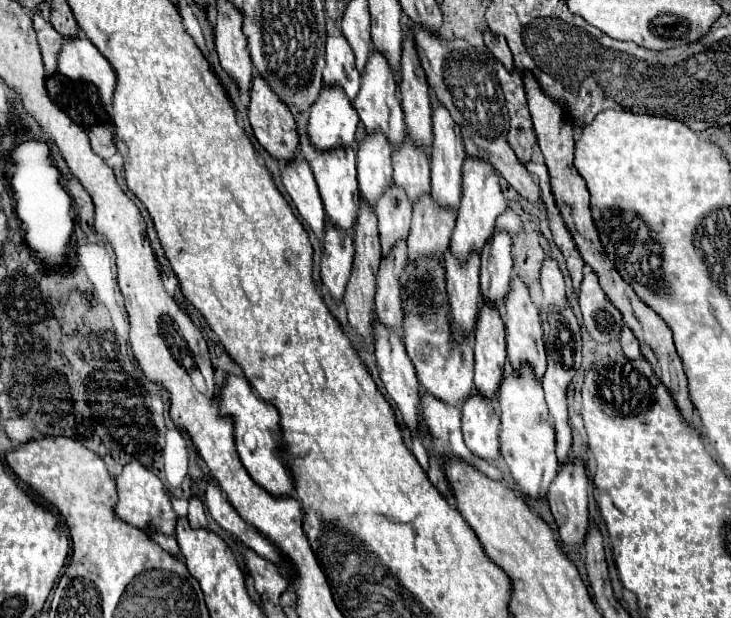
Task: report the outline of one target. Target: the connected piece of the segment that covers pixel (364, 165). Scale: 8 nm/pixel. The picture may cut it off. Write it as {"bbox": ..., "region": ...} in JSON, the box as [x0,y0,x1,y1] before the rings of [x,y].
{"bbox":[355,129,391,207],"region":[[[363,129],[363,135],[355,139],[355,149],[361,195],[371,203],[371,207],[375,207],[375,199],[379,199],[379,193],[383,193],[391,185],[391,145],[387,143],[387,137],[383,133],[367,133]]]}

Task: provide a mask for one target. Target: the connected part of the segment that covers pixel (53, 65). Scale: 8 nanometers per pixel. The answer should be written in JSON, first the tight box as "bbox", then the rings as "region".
{"bbox":[33,15,63,73],"region":[[[33,15],[33,27],[35,27],[37,39],[39,39],[45,69],[47,69],[47,73],[55,73],[57,71],[57,57],[59,57],[59,51],[63,45],[63,37],[53,29],[49,19],[43,15]]]}

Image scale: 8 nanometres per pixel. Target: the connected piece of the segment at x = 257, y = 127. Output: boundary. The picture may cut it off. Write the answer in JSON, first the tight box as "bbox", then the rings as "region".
{"bbox":[249,75,299,161],"region":[[[253,75],[253,87],[251,87],[251,103],[249,103],[249,121],[255,131],[255,137],[259,143],[277,159],[277,161],[289,161],[293,159],[295,151],[299,149],[299,133],[297,123],[293,119],[293,113],[289,107],[271,91],[271,87],[263,81],[261,75]]]}

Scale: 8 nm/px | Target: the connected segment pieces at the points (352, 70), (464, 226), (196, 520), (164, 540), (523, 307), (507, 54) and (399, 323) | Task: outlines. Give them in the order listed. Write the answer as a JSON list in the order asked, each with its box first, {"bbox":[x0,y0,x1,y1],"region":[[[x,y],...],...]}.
[{"bbox":[323,33,361,101],"region":[[[339,33],[335,37],[333,35],[327,37],[325,59],[327,59],[327,65],[323,69],[323,81],[339,83],[343,89],[347,89],[347,95],[353,101],[355,95],[359,93],[361,73],[357,71],[353,49],[347,43],[347,39],[343,37],[343,33]]]},{"bbox":[451,155,509,261],"region":[[[465,155],[461,187],[463,187],[461,189],[461,203],[459,203],[459,211],[457,211],[457,223],[455,223],[455,229],[451,235],[451,251],[457,259],[465,261],[473,249],[481,253],[485,241],[493,233],[495,219],[509,209],[509,203],[499,187],[499,177],[497,177],[495,169],[487,159]]]},{"bbox":[189,497,207,527],"region":[[[189,497],[189,523],[191,527],[207,527],[207,517],[205,517],[205,509],[199,497]]]},{"bbox":[115,459,179,555],"region":[[[131,459],[123,467],[123,473],[117,477],[117,491],[119,491],[119,503],[115,507],[115,513],[119,515],[119,519],[139,529],[149,529],[151,539],[157,539],[157,543],[165,551],[173,551],[177,555],[179,553],[179,545],[175,539],[177,515],[171,507],[171,499],[169,499],[169,493],[165,491],[163,481],[155,473],[151,473],[147,467],[143,467],[137,459]]]},{"bbox":[503,273,547,377],"region":[[[513,273],[511,277],[511,289],[503,301],[503,317],[505,317],[505,327],[507,327],[507,359],[509,363],[519,369],[523,361],[531,363],[535,367],[537,377],[543,377],[545,367],[547,367],[547,353],[545,353],[545,343],[543,343],[543,333],[541,333],[541,317],[531,301],[529,287],[523,283],[523,279]]]},{"bbox":[483,31,513,67],"region":[[[485,31],[483,33],[483,39],[485,39],[485,47],[505,65],[505,67],[511,67],[511,61],[513,61],[513,55],[511,55],[511,49],[507,47],[507,41],[503,35],[495,35],[491,31]]]},{"bbox":[375,241,407,335],"region":[[[399,241],[389,251],[387,257],[381,257],[379,269],[375,273],[375,311],[379,319],[399,335],[403,333],[403,305],[401,305],[401,283],[399,275],[407,261],[407,243]]]}]

